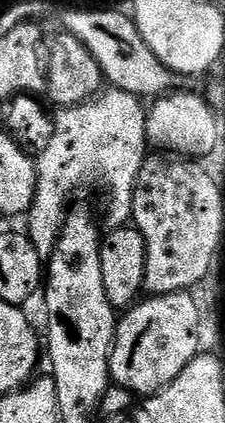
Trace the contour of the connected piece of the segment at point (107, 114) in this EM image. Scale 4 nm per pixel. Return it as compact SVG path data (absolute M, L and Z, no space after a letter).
M111 87L92 97L84 105L63 107L54 114L53 140L49 142L49 147L45 147L43 153L38 154L35 166L37 191L31 208L25 214L27 238L31 240L33 247L37 247L40 257L46 259L51 256L59 233L63 230L63 221L67 217L68 208L72 204L71 196L86 185L96 185L97 188L103 189L104 195L107 196L107 221L111 229L122 229L131 221L137 175L141 175L141 167L149 156L148 110L145 105L143 109L143 105L144 102L132 93Z

